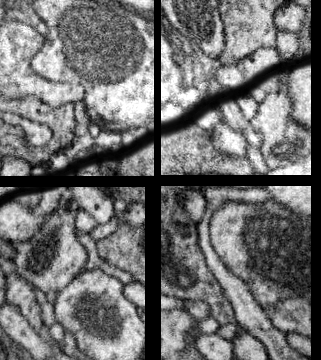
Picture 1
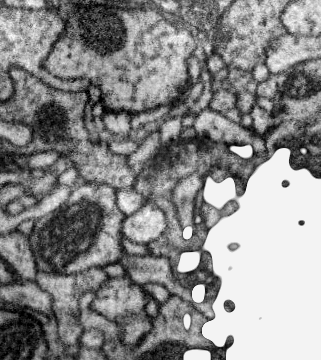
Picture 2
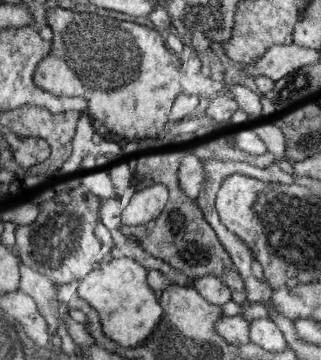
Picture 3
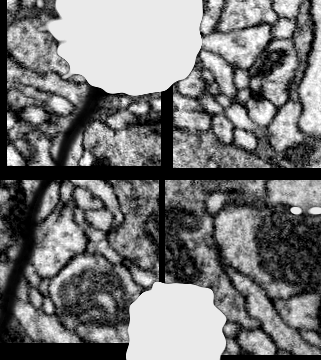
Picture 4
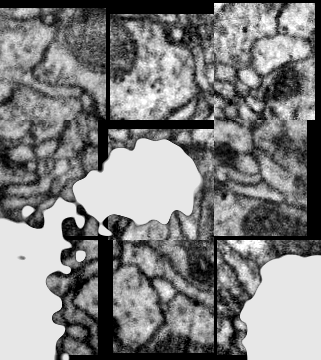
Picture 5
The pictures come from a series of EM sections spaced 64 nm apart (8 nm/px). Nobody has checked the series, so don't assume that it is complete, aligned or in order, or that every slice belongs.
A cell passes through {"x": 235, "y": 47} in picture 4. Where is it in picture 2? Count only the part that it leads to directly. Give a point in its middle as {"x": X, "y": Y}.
{"x": 287, "y": 53}

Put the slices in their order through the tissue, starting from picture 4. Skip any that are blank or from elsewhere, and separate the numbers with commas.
4, 1, 3, 5, 2

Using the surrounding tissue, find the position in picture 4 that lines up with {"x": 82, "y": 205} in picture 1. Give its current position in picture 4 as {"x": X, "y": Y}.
{"x": 86, "y": 188}

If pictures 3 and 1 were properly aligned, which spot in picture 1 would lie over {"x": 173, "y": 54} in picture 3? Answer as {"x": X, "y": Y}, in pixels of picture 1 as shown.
{"x": 169, "y": 42}

